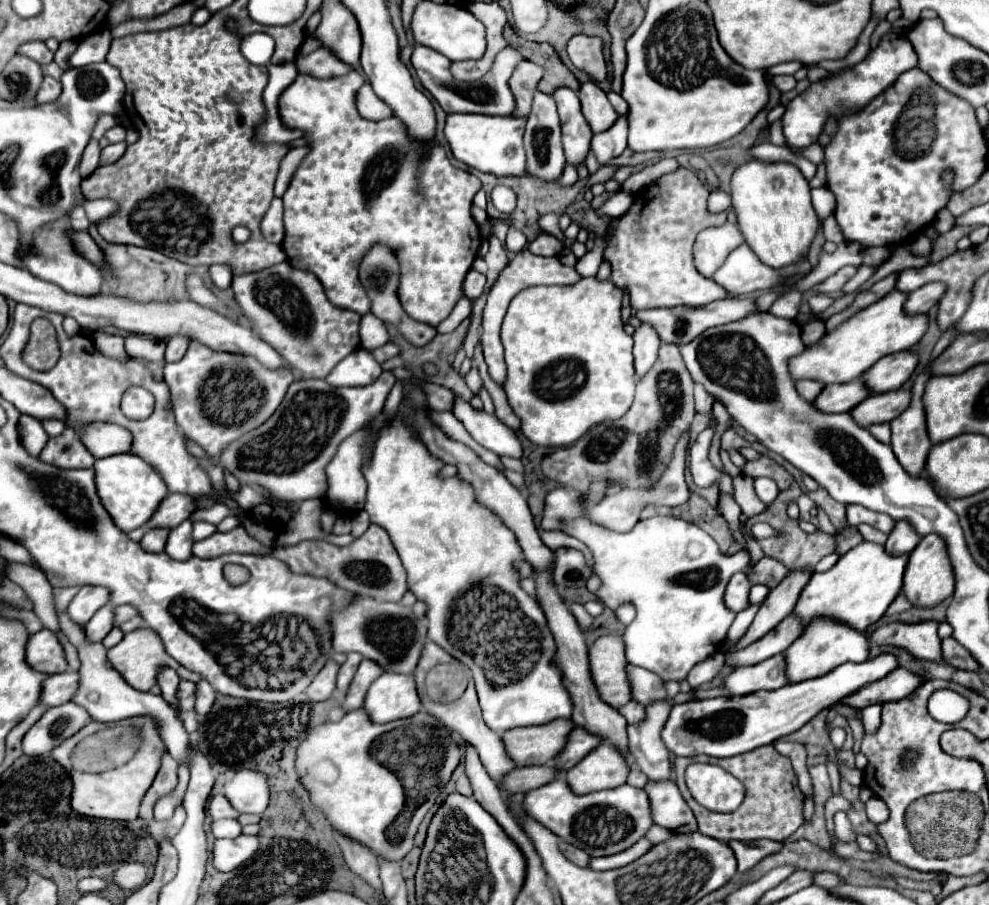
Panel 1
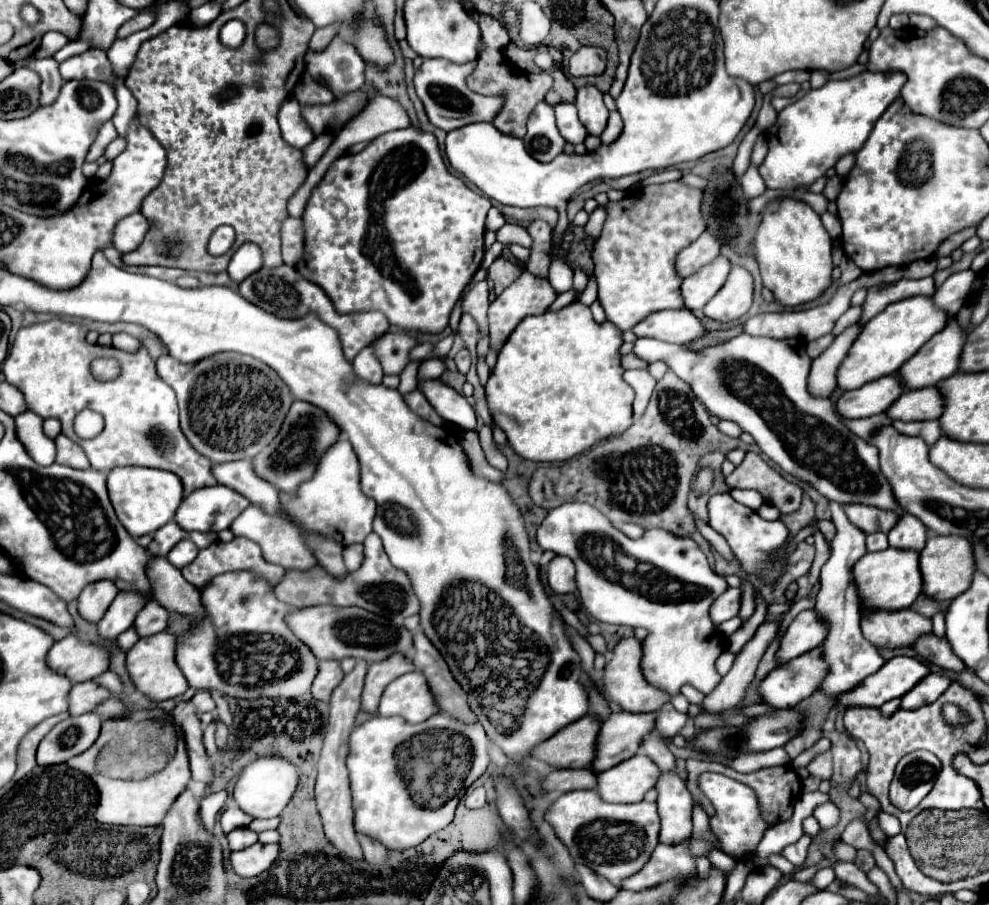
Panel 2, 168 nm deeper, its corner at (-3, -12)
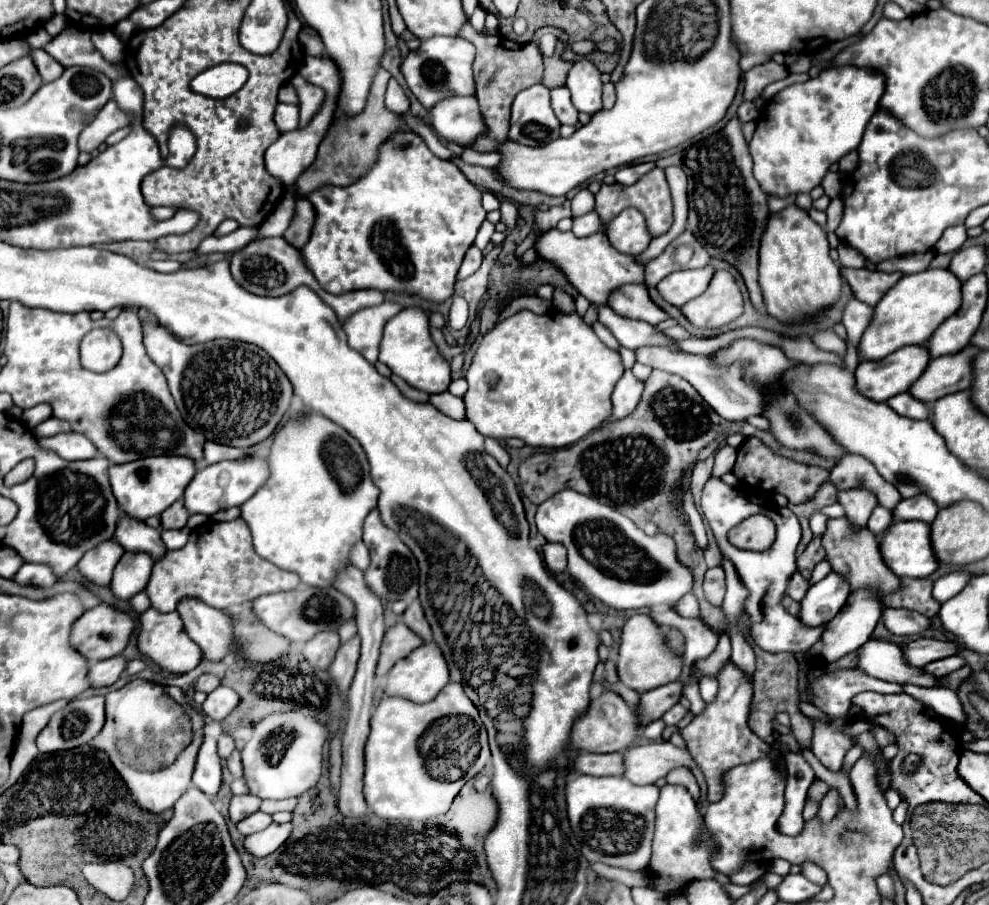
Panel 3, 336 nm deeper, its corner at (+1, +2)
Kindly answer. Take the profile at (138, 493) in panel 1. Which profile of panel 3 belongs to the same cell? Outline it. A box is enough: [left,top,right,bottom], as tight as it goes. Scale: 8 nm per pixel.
[109,456,195,518]

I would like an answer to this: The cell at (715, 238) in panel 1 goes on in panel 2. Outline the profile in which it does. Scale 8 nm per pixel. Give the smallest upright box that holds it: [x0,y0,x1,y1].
[681,256,731,310]

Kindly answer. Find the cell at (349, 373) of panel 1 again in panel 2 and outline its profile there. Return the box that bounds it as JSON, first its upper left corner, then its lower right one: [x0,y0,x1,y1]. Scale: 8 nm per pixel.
[351,346,383,384]

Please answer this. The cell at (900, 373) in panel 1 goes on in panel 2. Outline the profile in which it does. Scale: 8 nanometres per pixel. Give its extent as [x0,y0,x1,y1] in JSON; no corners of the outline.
[899,320,965,390]

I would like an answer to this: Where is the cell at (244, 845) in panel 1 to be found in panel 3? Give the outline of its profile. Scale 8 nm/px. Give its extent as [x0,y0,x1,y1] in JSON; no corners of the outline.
[245,822,293,858]

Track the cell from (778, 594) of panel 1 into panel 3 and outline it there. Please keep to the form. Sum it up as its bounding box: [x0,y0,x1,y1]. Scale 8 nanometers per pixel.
[681,662,769,802]

